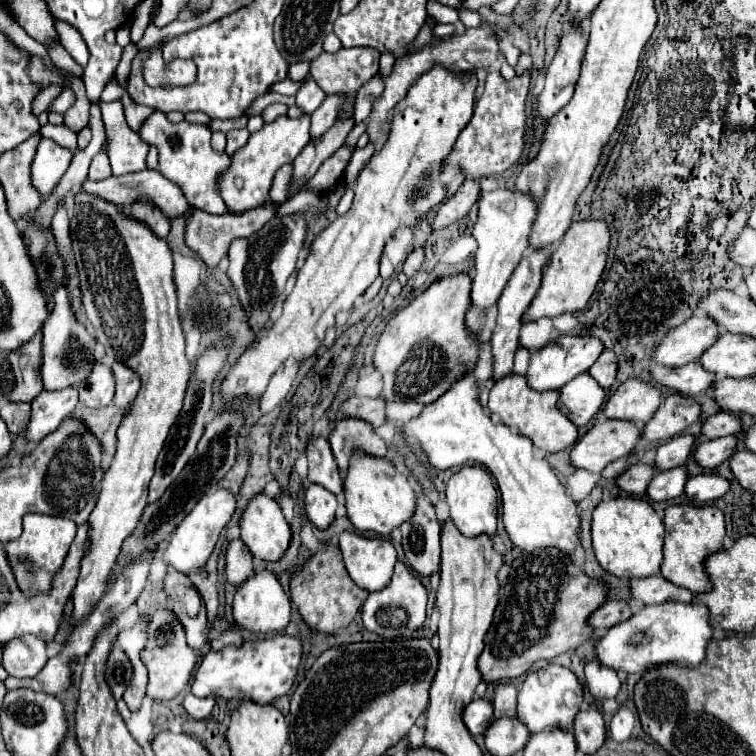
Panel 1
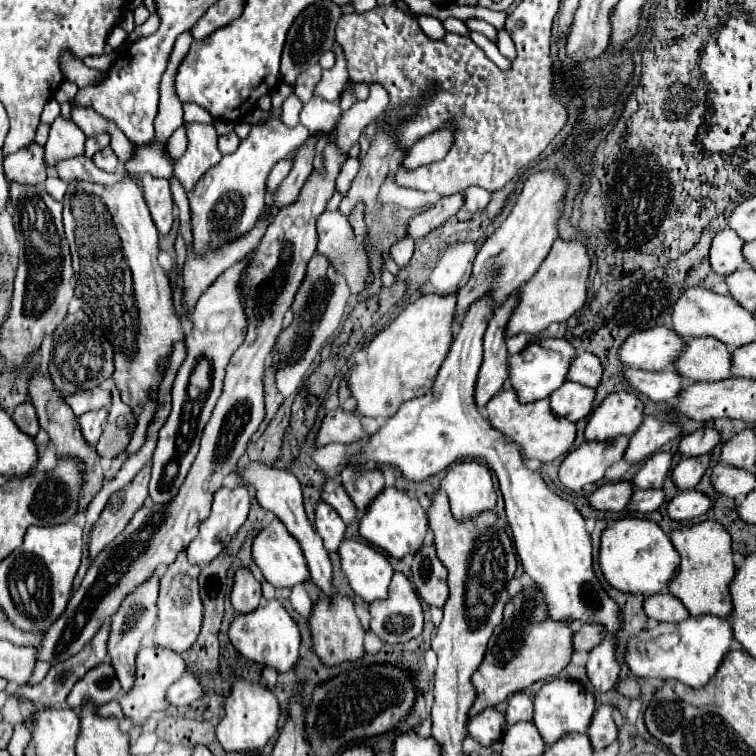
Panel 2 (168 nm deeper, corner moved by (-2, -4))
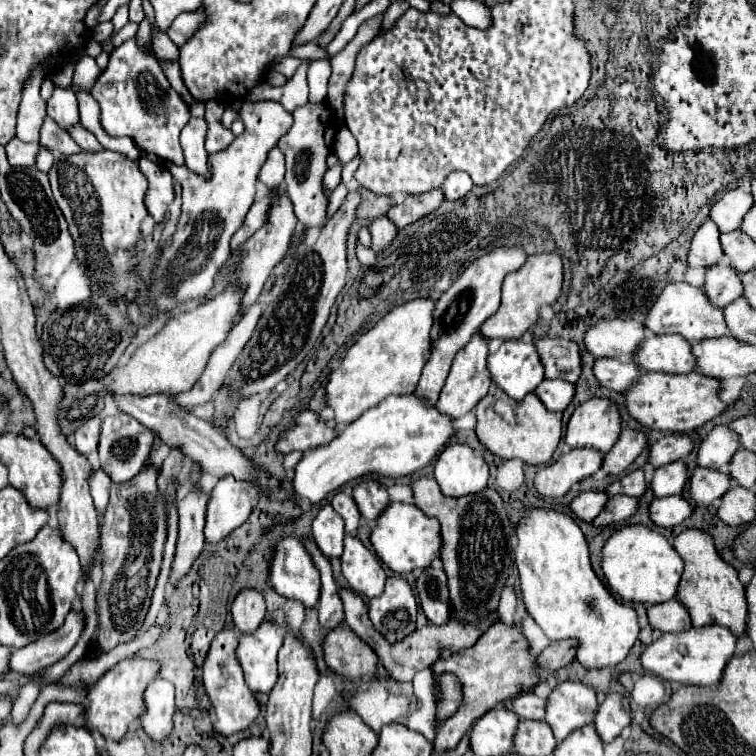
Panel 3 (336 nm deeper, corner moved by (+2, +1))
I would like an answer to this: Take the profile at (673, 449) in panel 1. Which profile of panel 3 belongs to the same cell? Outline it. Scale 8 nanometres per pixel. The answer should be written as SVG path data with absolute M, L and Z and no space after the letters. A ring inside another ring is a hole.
M637 468L633 470L631 474L625 474L623 478L615 480L611 486L607 486L607 492L609 496L615 496L615 494L627 494L627 496L643 496L647 490L647 480L645 480L645 472L643 468Z

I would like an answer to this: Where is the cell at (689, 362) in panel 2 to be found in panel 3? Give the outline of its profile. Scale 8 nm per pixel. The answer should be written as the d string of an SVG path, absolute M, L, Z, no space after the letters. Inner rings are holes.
M655 336L645 338L635 354L635 362L645 372L689 374L695 372L695 358L691 342L681 336Z

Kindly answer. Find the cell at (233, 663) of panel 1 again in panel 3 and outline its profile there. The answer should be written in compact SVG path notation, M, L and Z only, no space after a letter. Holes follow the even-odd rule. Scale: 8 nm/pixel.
M155 678L145 690L147 712L141 716L141 726L145 732L161 742L171 732L171 716L175 712L175 686L169 680Z

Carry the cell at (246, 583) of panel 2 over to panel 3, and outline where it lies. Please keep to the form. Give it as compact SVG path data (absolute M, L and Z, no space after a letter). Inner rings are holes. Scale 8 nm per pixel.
M243 588L233 600L231 616L239 632L245 632L245 634L255 632L265 618L263 594L253 588Z

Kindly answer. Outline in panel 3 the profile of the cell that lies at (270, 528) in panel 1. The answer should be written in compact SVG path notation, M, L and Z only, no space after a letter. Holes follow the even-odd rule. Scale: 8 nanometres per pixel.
M283 536L273 550L269 564L269 582L285 598L301 600L315 608L319 600L319 574L309 552L295 536Z

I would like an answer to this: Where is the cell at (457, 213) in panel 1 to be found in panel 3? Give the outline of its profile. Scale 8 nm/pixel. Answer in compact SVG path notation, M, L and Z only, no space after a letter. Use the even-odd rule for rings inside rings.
M431 190L425 194L415 194L415 196L407 196L405 202L393 206L387 214L387 218L397 226L397 228L405 228L413 222L417 222L419 218L427 216L429 212L437 210L441 206L441 202L445 200L443 190Z

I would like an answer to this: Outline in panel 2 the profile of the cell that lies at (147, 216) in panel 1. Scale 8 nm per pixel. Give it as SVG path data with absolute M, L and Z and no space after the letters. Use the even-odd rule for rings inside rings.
M143 173L141 189L143 189L145 201L149 203L151 217L157 225L157 231L161 235L167 235L171 229L171 223L173 223L173 199L171 199L171 191L169 191L169 181Z

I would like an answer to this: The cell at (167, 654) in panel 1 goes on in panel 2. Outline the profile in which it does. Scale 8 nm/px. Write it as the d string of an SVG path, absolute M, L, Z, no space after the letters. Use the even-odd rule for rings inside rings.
M153 645L143 647L137 653L137 673L135 673L135 683L131 687L129 693L123 693L123 697L119 699L119 705L123 709L123 715L127 719L131 719L133 725L141 725L145 723L153 713L157 711L167 711L169 703L165 703L165 691L185 673L185 661L181 659L179 653L175 651L165 651Z

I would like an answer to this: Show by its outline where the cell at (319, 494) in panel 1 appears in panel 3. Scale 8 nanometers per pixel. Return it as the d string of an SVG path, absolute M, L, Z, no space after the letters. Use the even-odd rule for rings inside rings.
M325 504L313 520L315 544L327 558L339 558L343 552L343 536L345 530L341 516L333 510L333 506Z

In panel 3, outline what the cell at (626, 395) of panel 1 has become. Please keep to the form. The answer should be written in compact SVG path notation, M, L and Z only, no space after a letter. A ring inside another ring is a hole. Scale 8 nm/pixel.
M593 398L575 408L565 442L571 448L593 446L601 452L609 452L617 442L623 428L619 406L609 398Z

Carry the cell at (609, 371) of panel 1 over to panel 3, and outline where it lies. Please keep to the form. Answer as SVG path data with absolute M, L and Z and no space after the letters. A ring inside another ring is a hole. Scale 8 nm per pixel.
M535 338L533 342L545 366L545 378L577 382L577 378L581 376L581 352L573 340Z

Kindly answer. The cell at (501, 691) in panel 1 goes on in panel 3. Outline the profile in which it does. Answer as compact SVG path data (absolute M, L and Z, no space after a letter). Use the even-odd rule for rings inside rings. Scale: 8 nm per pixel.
M521 692L511 700L511 710L519 718L533 718L533 720L543 720L545 716L545 700L535 696L533 692Z

